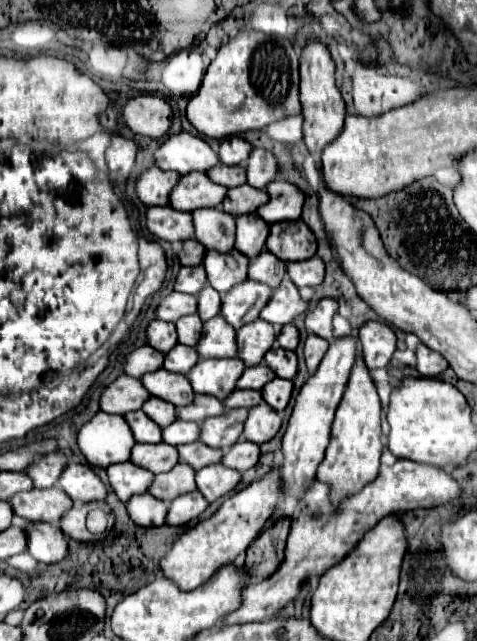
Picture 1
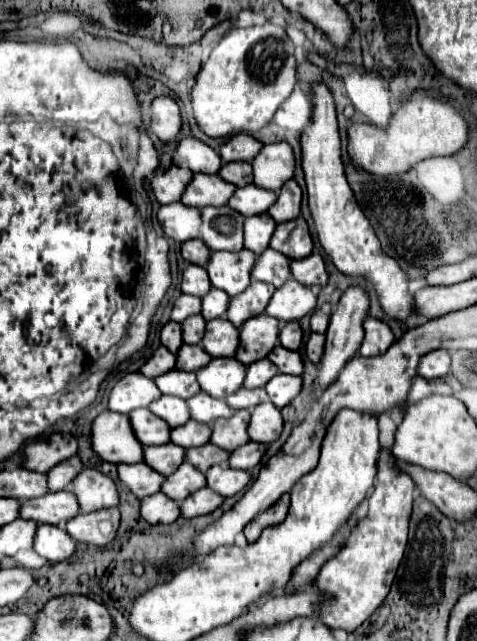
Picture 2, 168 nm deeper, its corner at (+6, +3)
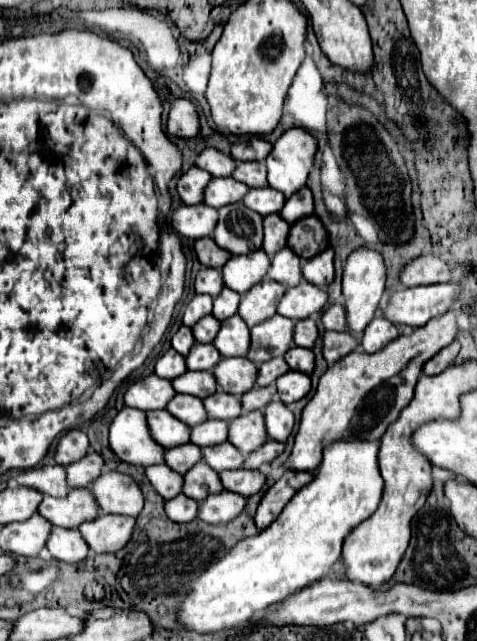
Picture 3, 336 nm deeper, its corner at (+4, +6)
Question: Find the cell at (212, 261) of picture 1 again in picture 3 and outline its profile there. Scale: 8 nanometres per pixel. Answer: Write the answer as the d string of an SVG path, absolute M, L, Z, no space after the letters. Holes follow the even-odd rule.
M253 250L241 256L233 254L221 268L221 272L225 286L243 294L267 274L267 268L269 268L269 256L263 250Z

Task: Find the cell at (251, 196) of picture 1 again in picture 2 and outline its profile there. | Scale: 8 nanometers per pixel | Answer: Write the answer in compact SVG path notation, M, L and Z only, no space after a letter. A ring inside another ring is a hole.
M245 185L239 187L235 195L229 199L229 207L233 207L245 217L261 215L267 211L267 207L271 207L271 203L275 203L275 195L277 195L275 191L261 189L255 185Z

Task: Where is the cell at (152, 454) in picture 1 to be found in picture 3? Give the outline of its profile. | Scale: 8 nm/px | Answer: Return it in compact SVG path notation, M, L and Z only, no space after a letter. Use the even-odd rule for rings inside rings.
M191 442L165 450L165 464L179 474L185 474L199 460L201 460L201 448Z

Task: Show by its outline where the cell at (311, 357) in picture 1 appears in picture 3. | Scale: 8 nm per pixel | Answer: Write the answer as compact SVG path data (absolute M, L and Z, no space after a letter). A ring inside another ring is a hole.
M327 330L323 334L323 358L327 360L327 364L335 364L343 356L347 356L353 348L355 348L355 340L347 332Z

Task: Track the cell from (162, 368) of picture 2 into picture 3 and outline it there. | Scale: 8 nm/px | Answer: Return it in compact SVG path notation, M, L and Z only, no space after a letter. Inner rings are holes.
M169 348L155 364L155 374L161 376L161 378L167 378L167 380L173 380L173 378L181 376L185 370L187 370L185 368L185 358L173 348Z

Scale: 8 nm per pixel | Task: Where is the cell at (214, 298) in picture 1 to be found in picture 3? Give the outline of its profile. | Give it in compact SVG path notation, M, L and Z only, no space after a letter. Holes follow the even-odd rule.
M223 288L221 294L213 300L213 316L217 316L217 320L225 320L229 316L233 316L239 308L239 294L229 290L229 288Z

